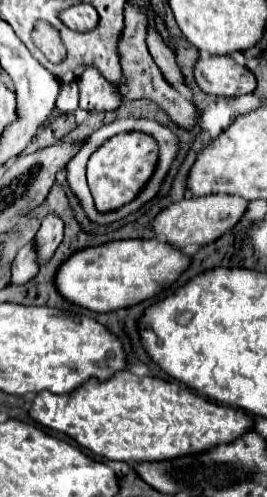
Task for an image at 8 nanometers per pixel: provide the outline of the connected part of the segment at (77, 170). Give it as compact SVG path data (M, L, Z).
M83 146L75 158L67 164L67 182L73 190L73 194L81 200L81 206L85 208L89 220L93 222L99 222L99 224L107 224L107 222L115 222L123 216L127 216L127 210L125 206L117 208L115 212L97 212L95 208L95 202L93 202L93 196L89 192L89 186L87 186L87 178L85 178L85 168L87 168L87 160L89 156L93 154L93 148L89 146Z

